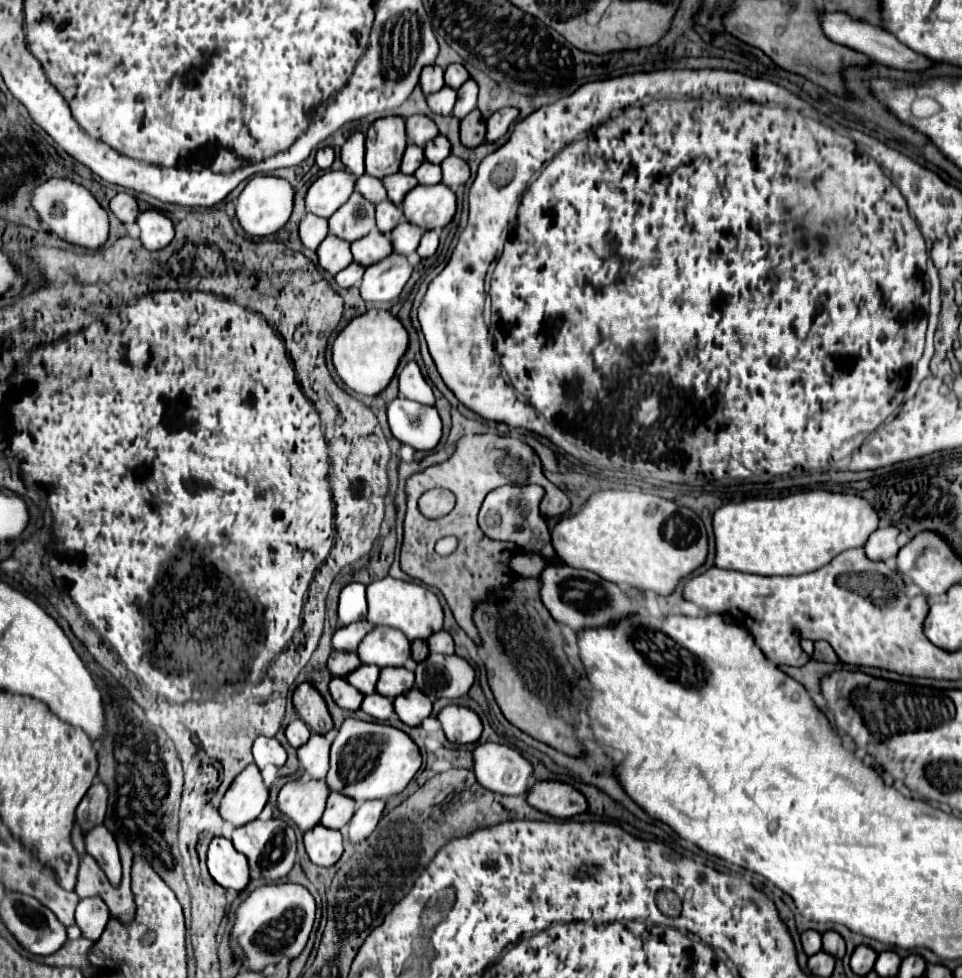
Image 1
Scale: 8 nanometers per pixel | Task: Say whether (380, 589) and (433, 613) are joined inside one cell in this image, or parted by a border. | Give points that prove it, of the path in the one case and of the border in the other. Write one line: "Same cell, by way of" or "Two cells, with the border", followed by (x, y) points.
Same cell, by way of (420, 600), (428, 618)

